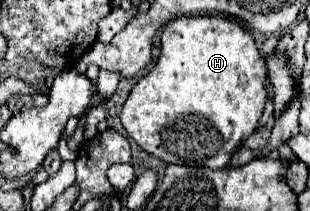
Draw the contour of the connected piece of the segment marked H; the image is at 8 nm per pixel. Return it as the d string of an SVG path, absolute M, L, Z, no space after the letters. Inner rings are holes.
M182 16L176 18L172 22L166 24L164 32L162 32L162 50L160 50L160 58L156 62L156 66L138 80L138 84L132 88L128 100L122 106L120 112L120 120L122 126L126 128L126 132L130 134L130 138L146 152L154 154L156 158L168 162L168 164L182 164L182 166L204 166L204 168L226 168L232 154L242 146L242 142L258 128L264 104L266 104L266 60L260 54L260 50L256 48L256 42L252 38L252 34L238 22L228 20L224 16Z

